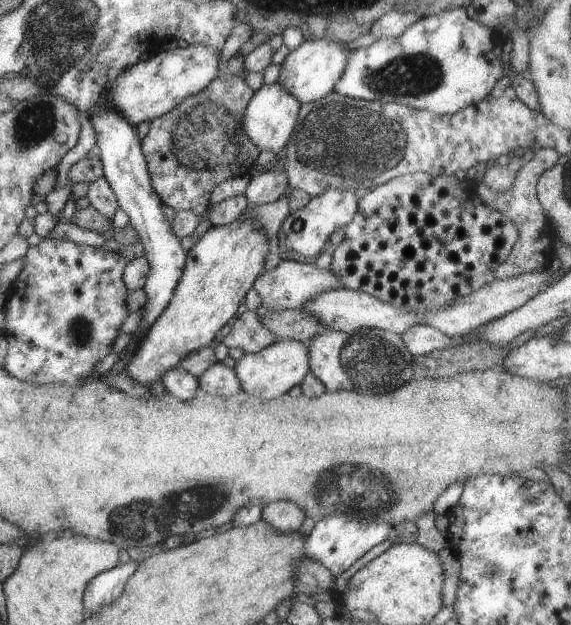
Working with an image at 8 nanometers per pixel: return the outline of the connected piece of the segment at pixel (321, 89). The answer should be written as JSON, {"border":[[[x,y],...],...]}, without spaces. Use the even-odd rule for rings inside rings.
{"border":[[[329,39],[304,40],[285,56],[280,65],[277,83],[300,104],[315,101],[333,90],[339,75],[343,73],[349,53],[351,50],[343,43],[335,43]]]}

